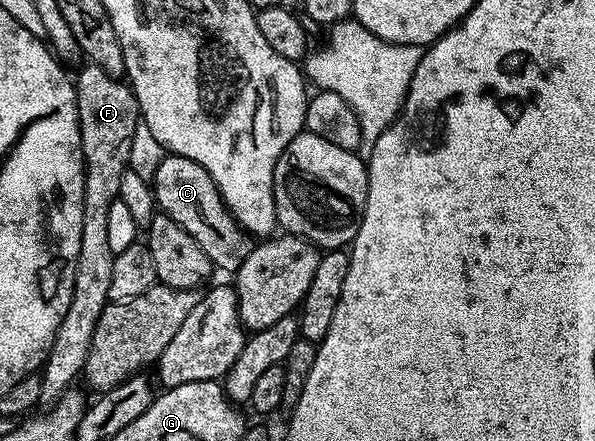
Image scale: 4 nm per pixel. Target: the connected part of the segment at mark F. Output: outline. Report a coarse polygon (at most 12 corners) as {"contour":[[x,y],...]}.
{"contour":[[96,64],[73,80],[85,169],[69,310],[41,369],[57,403],[82,373],[115,261],[109,206],[141,120]]}

